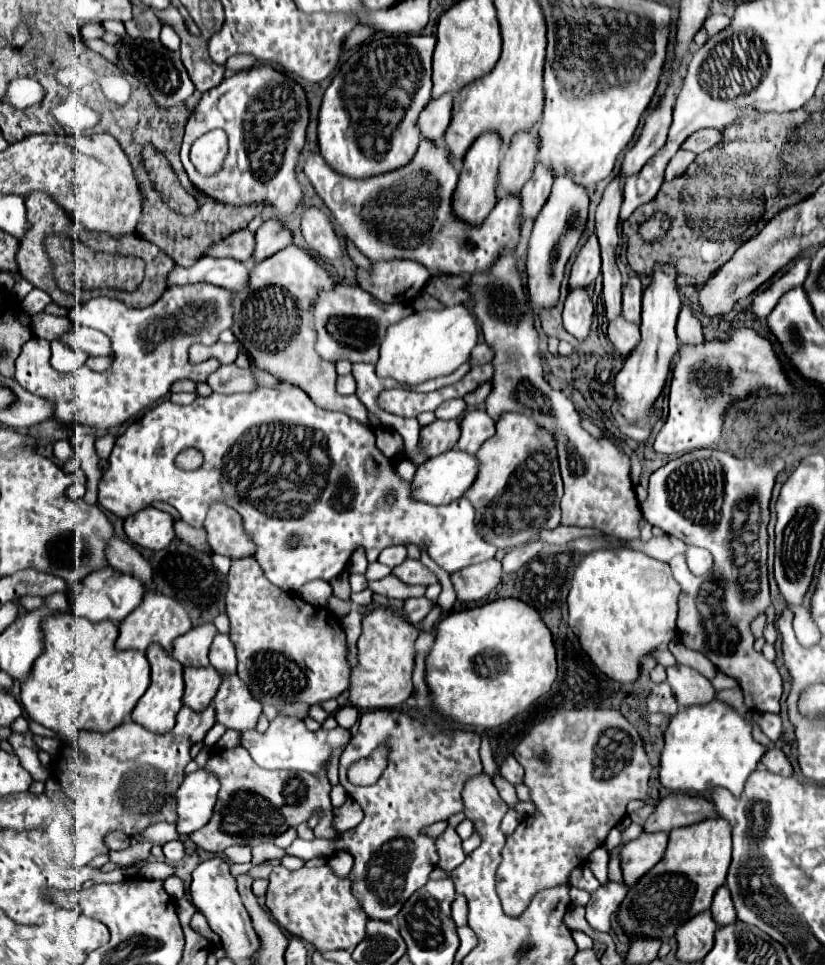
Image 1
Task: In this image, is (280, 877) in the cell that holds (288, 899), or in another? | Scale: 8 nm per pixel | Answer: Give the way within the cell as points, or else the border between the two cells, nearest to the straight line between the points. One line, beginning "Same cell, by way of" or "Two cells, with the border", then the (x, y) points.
Same cell, by way of (281, 894)

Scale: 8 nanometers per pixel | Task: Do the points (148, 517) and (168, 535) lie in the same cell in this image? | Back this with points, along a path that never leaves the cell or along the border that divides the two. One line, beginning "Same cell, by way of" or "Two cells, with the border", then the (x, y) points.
Same cell, by way of (152, 528)

